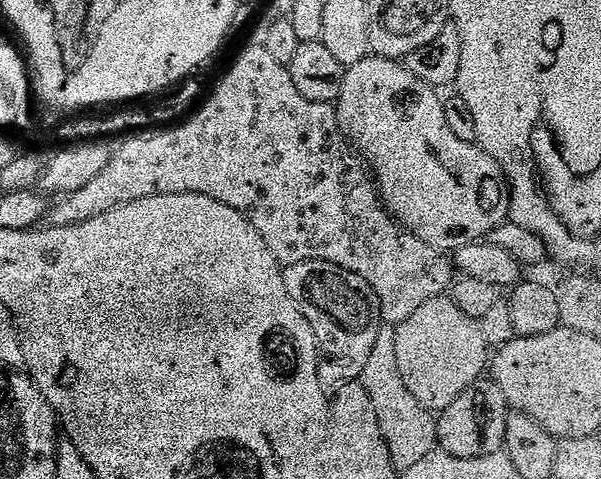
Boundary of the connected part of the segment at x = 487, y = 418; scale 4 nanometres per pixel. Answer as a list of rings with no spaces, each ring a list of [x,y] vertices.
[[[481,378],[469,390],[465,390],[437,416],[438,447],[454,460],[465,458],[485,458],[489,454],[504,451],[505,430],[509,409],[505,394],[501,394],[501,386],[495,384],[494,379]]]

